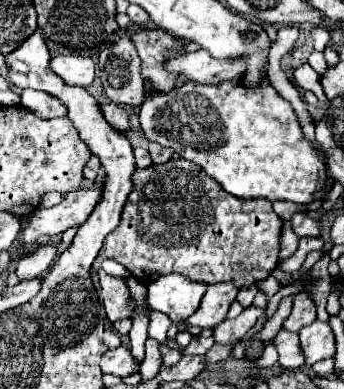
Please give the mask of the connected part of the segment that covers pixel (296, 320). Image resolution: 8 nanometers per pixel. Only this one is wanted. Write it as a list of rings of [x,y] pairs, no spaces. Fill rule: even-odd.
[[[301,291],[293,295],[293,311],[285,319],[283,327],[289,331],[299,331],[301,327],[313,323],[315,319],[317,319],[317,307],[315,307],[315,301],[311,299],[311,293]]]

